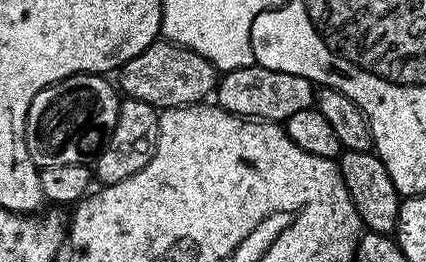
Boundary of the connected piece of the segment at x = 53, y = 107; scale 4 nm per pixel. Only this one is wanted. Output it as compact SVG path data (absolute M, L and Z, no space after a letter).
M99 73L71 75L41 89L33 97L25 125L25 141L36 167L87 163L99 154L107 144L109 133L113 133L113 125L117 125L121 102L116 84L107 79L110 78Z

